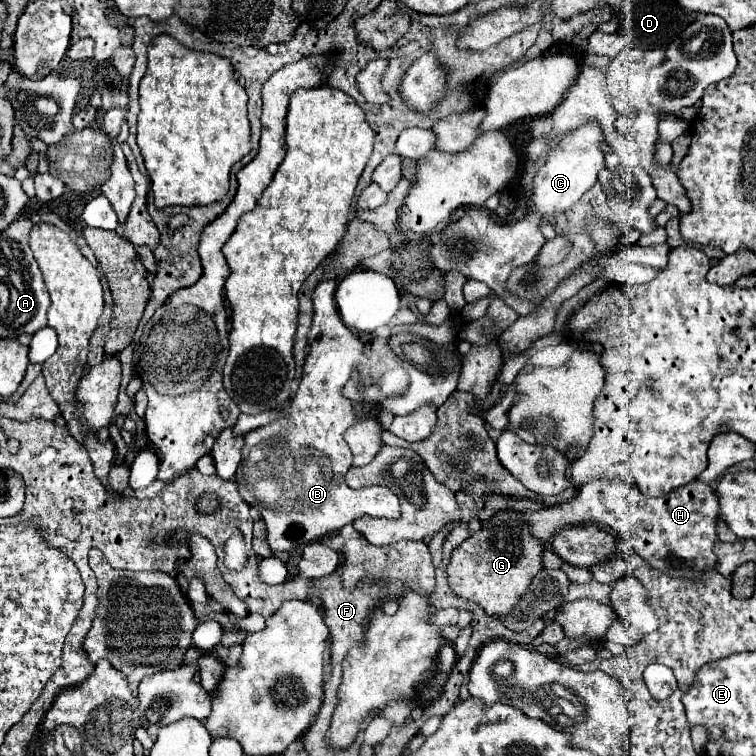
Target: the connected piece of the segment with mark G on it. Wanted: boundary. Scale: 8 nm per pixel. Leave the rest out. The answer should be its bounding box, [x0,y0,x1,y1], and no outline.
[447,513,543,617]

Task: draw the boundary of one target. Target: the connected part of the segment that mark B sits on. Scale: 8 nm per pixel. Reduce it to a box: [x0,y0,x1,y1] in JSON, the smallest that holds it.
[237,279,401,551]

